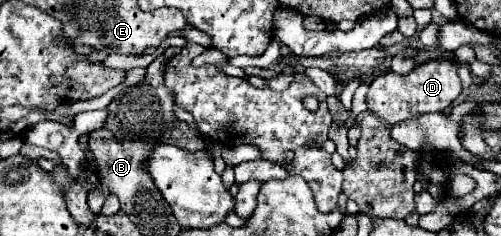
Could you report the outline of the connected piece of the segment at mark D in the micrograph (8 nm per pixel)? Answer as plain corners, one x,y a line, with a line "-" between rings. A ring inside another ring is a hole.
425,62
415,66
407,76
397,76
387,72
377,76
367,92
367,108
387,124
397,124
407,118
415,118
423,112
443,112
445,108
454,105
456,98
462,91
461,80
457,73
457,66
453,62

